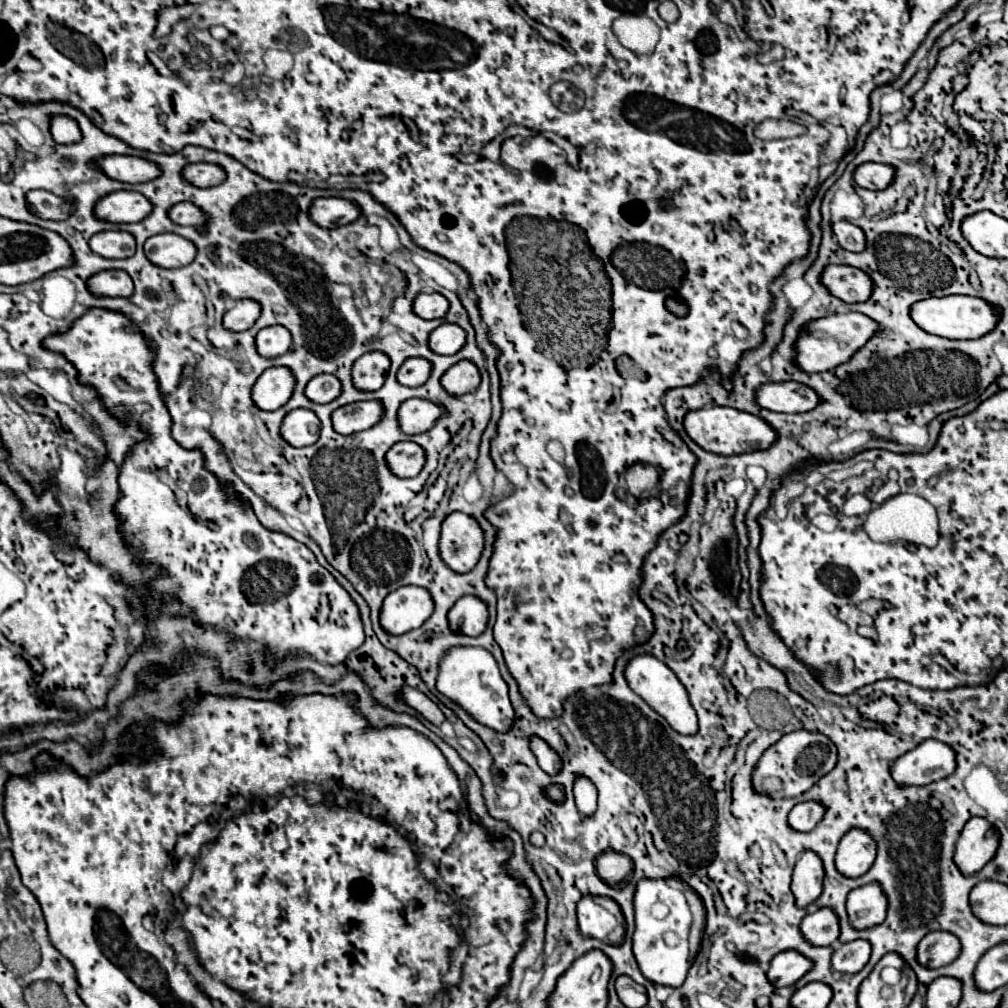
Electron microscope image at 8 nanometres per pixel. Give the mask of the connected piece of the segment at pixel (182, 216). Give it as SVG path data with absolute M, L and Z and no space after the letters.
M179 202L173 204L167 212L167 216L175 222L175 224L185 224L185 226L201 226L205 224L205 214L191 202Z

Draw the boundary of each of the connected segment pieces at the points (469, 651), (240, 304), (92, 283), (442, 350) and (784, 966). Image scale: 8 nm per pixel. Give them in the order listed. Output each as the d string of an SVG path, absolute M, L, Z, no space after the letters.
M463 646L463 648L451 648L446 654L439 662L437 690L455 704L459 704L479 724L495 732L507 732L515 720L515 712L507 696L507 684L503 682L491 652L487 652L485 648Z
M237 300L223 316L223 328L231 332L249 330L259 318L259 304L253 300Z
M105 270L97 272L87 280L87 290L93 296L131 296L133 284L127 272Z
M441 324L429 334L429 348L435 354L455 354L465 344L465 332L457 324Z
M787 950L787 952L777 954L771 960L769 970L767 970L767 980L777 988L793 986L803 974L807 974L811 970L811 966L813 966L811 960L807 960L799 952Z

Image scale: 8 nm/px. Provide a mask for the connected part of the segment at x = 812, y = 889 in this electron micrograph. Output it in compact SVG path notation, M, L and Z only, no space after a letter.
M803 852L793 868L791 892L795 896L797 908L807 908L821 896L823 886L823 864L815 852Z

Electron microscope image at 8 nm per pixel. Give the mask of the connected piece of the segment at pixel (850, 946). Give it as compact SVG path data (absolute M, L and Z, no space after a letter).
M853 940L835 948L831 968L841 974L857 974L871 956L871 944L865 940Z

